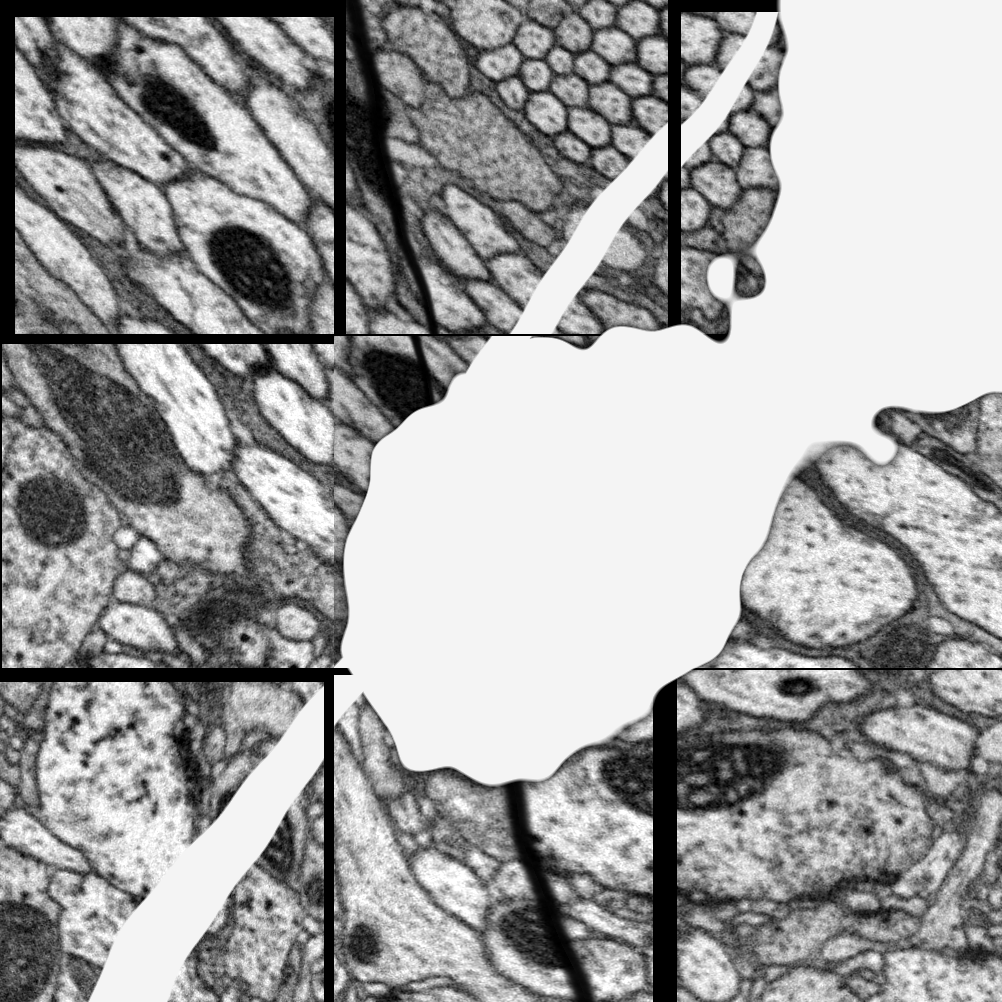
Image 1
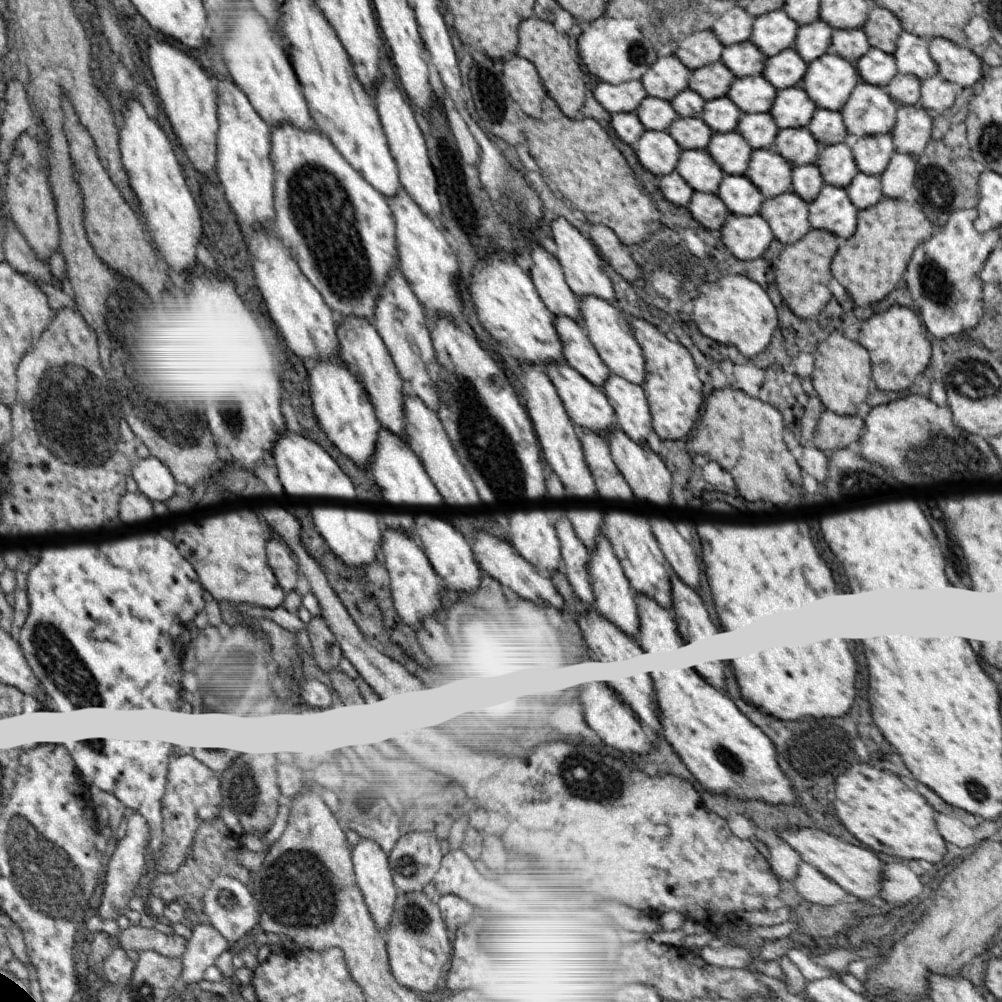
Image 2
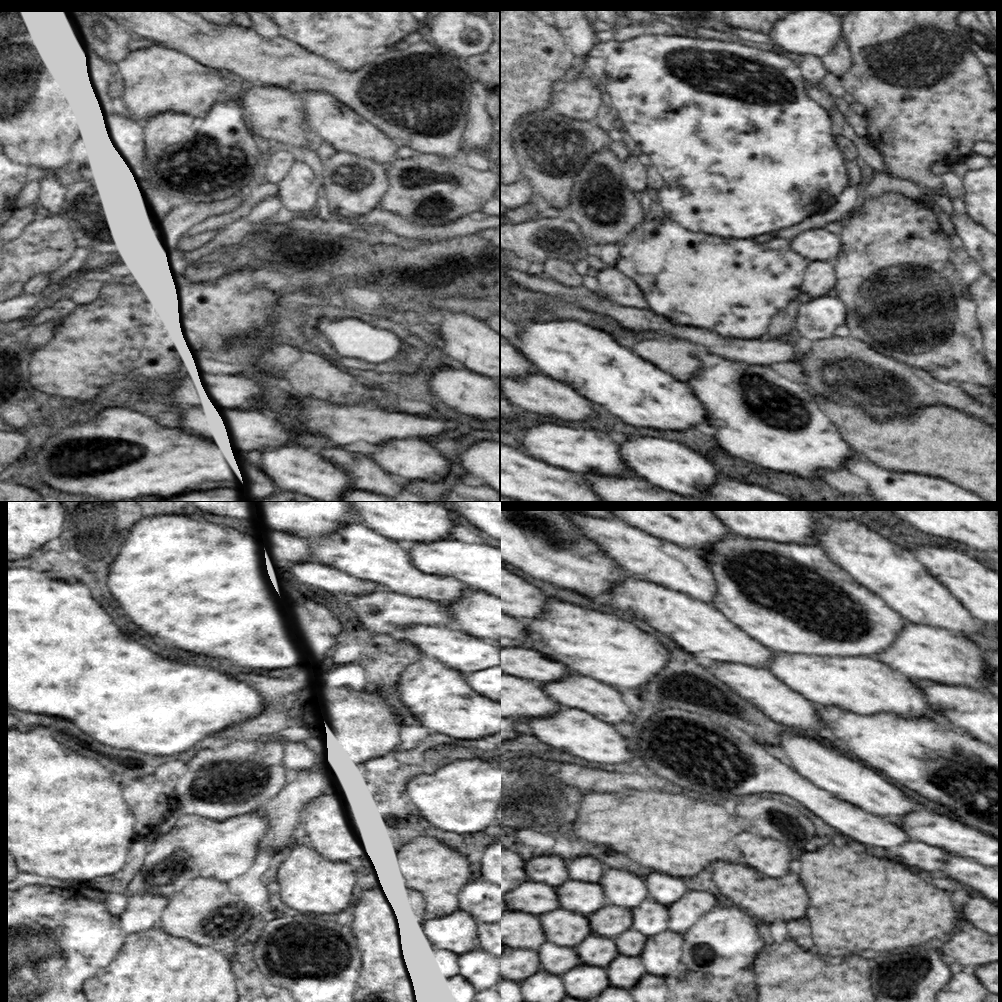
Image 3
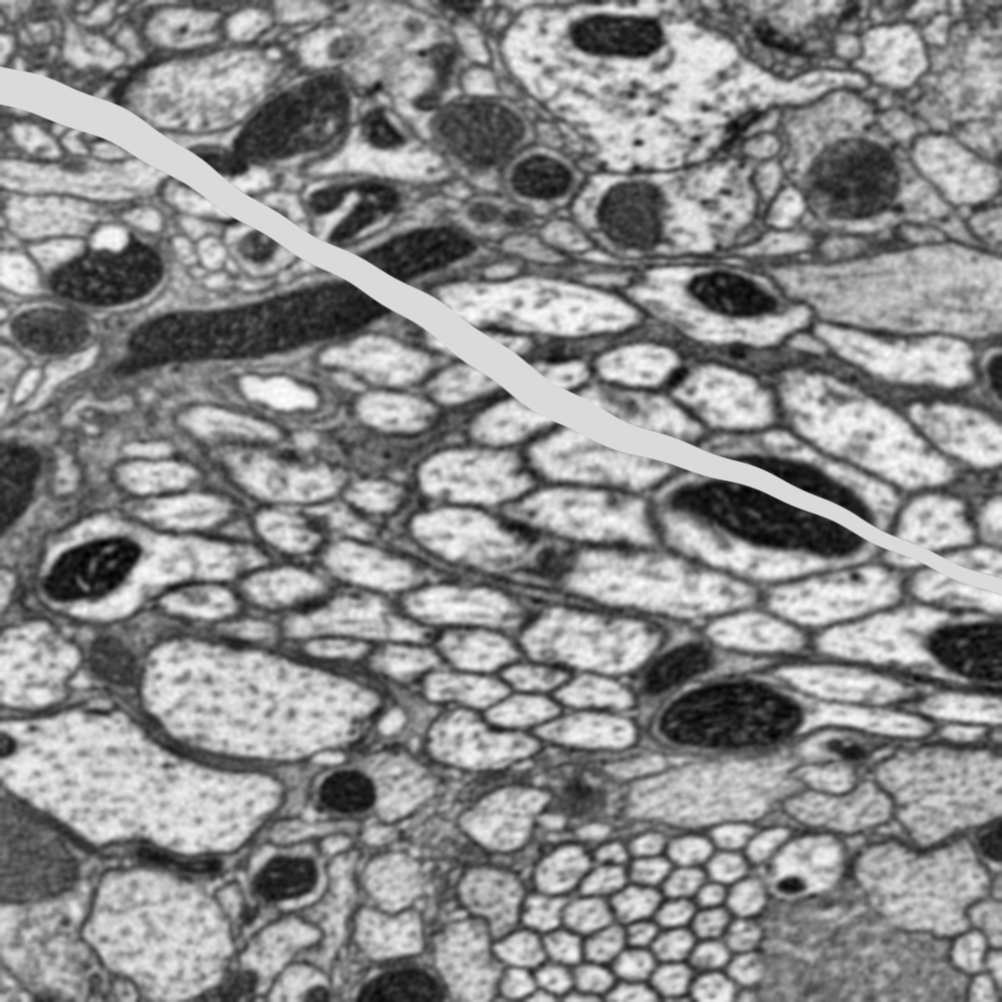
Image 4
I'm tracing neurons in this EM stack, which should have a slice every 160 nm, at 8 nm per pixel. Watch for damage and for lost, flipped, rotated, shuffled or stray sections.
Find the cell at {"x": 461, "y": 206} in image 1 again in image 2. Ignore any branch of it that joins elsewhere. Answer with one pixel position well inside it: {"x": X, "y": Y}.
{"x": 586, "y": 274}

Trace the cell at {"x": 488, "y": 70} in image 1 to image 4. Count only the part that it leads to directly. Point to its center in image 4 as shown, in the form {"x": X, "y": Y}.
{"x": 762, "y": 847}

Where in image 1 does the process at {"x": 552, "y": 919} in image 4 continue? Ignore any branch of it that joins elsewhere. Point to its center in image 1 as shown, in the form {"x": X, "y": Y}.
{"x": 716, "y": 181}

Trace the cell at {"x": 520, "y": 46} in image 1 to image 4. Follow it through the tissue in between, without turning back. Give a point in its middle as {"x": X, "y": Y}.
{"x": 747, "y": 898}

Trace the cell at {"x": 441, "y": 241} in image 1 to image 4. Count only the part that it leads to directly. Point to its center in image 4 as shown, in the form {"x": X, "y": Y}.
{"x": 584, "y": 691}

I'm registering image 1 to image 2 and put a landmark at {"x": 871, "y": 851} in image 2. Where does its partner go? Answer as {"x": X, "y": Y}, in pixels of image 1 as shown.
{"x": 983, "y": 718}

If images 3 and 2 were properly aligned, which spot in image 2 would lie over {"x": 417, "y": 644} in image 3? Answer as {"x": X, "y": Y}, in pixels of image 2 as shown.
{"x": 666, "y": 455}

